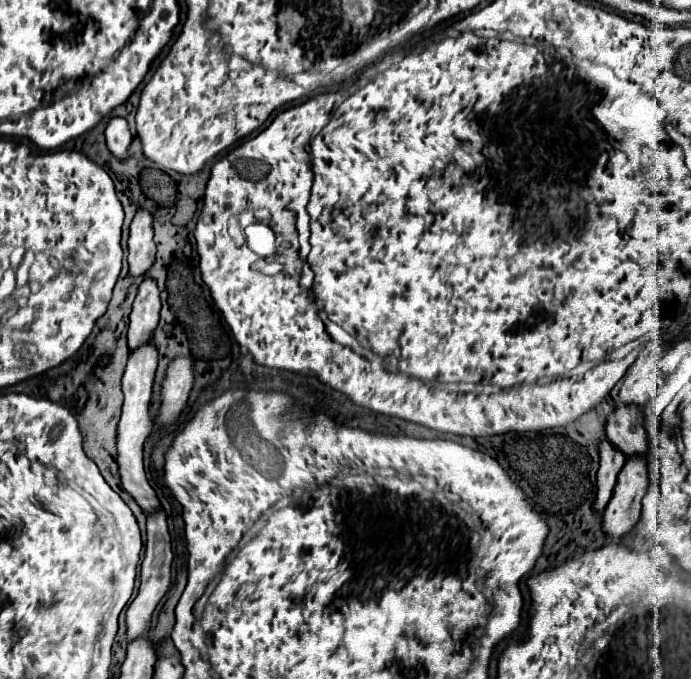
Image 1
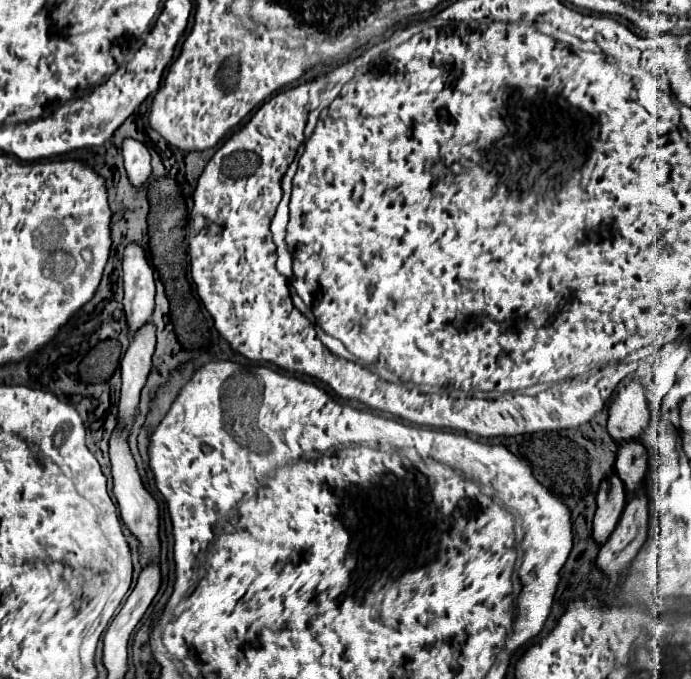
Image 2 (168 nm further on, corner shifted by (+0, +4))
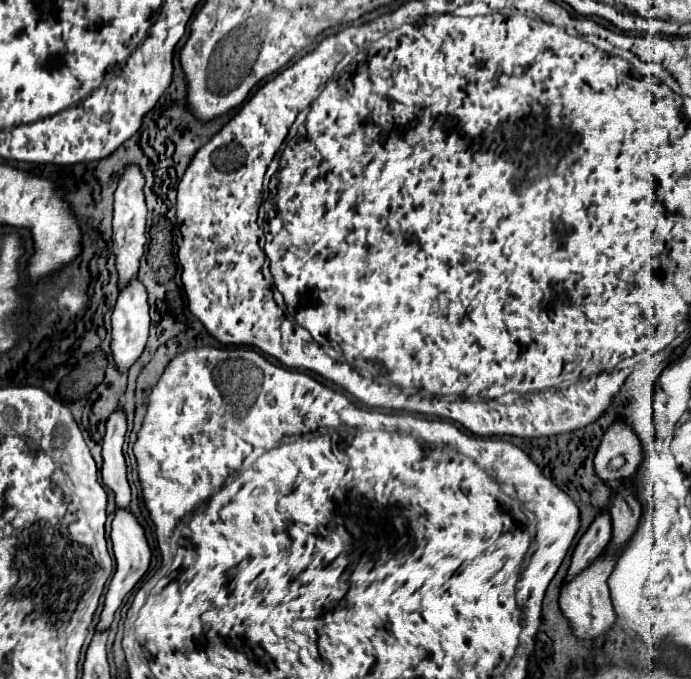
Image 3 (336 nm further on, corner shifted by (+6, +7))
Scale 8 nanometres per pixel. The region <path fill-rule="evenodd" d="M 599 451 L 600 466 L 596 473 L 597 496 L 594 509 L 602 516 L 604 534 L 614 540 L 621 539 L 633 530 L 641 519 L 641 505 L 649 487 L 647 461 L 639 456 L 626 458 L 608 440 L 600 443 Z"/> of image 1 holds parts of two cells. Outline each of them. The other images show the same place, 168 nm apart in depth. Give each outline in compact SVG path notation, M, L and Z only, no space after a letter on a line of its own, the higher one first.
M608 440L600 443L599 451L600 466L596 473L597 496L594 509L602 515L604 508L607 508L608 500L611 500L612 491L614 491L618 475L626 463L626 457L620 454L620 451Z
M639 456L626 458L611 500L601 515L604 534L614 540L626 536L641 519L641 505L649 487L645 460Z

